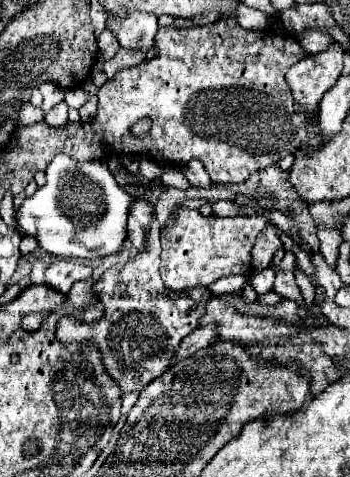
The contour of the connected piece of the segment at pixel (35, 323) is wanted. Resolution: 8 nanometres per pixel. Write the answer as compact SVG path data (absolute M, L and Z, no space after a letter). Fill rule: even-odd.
M29 313L23 319L23 329L25 331L37 331L41 327L41 321L43 321L43 313Z

